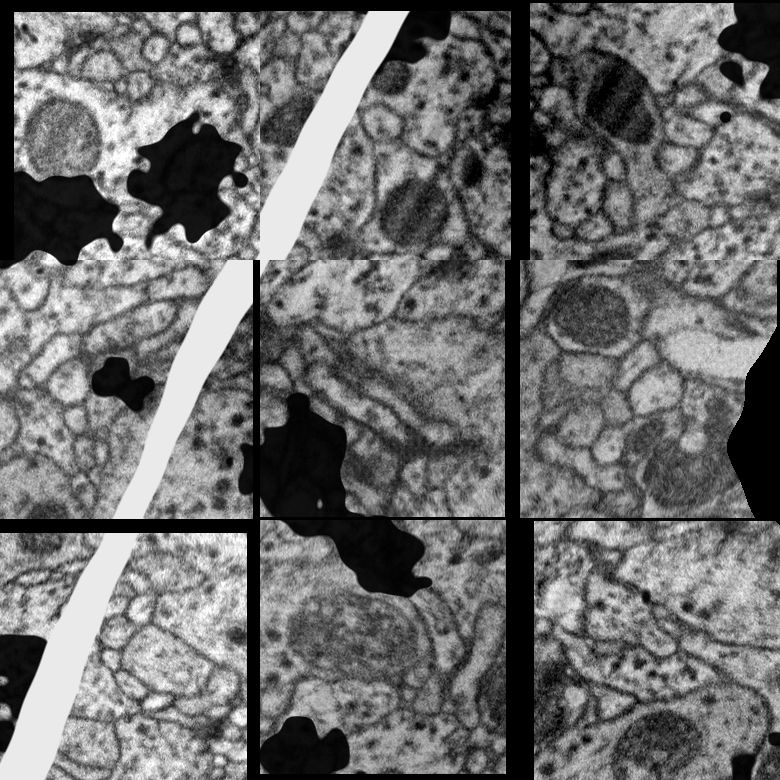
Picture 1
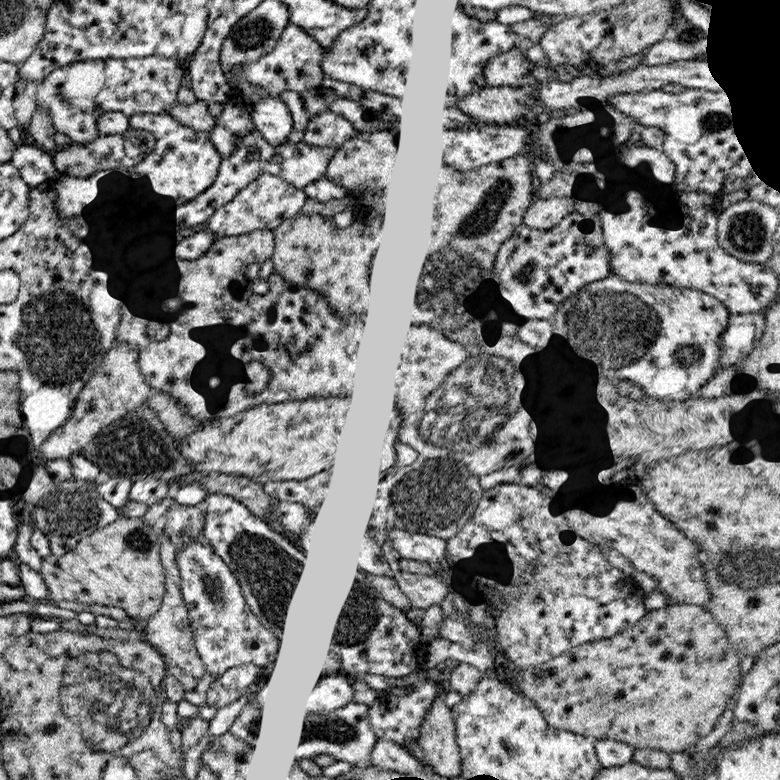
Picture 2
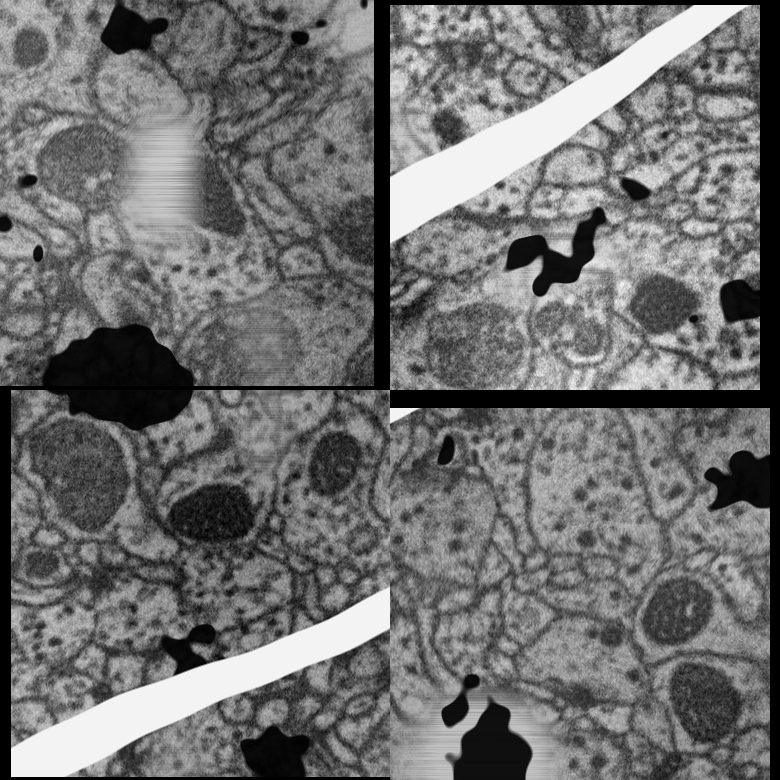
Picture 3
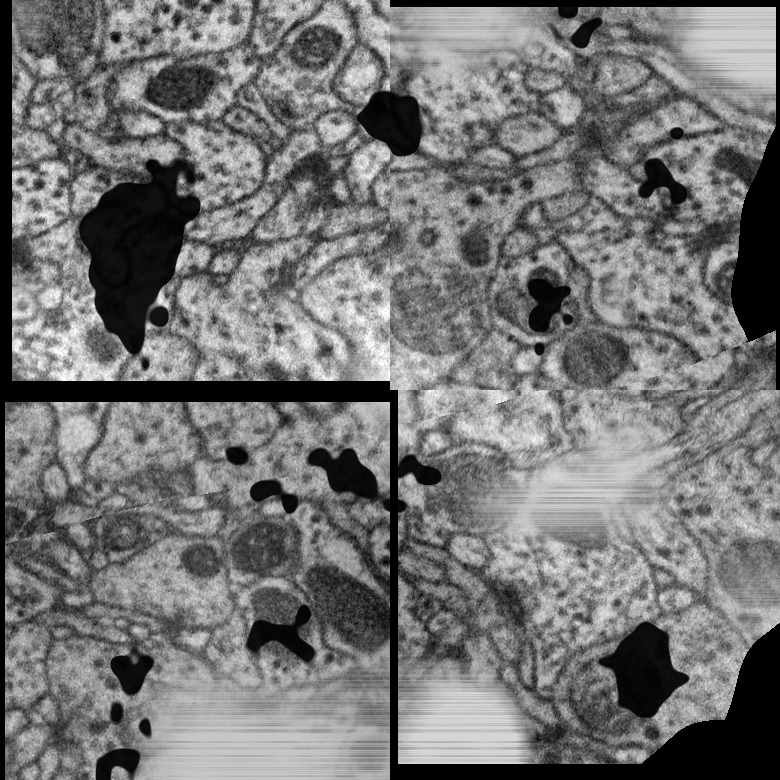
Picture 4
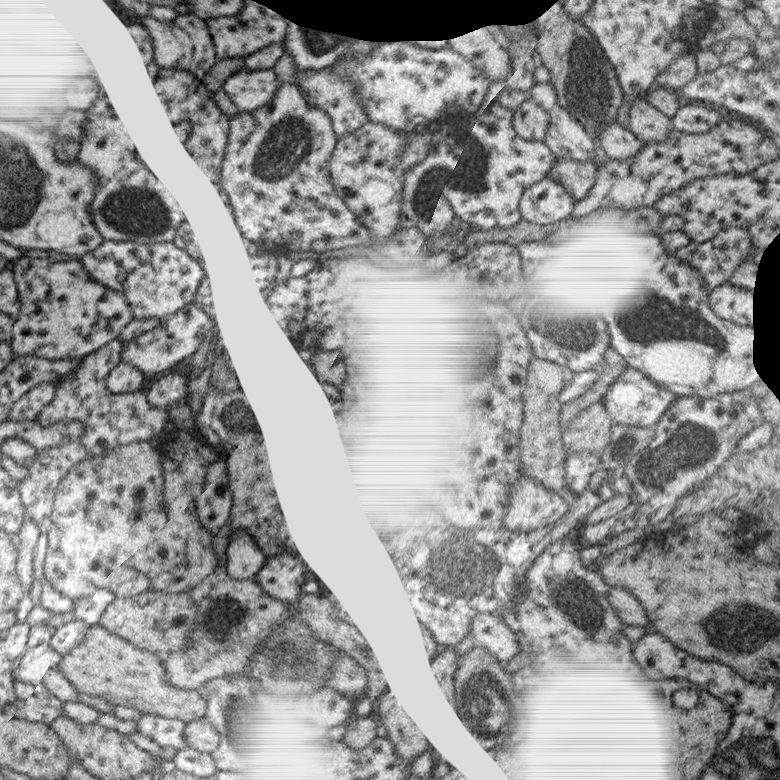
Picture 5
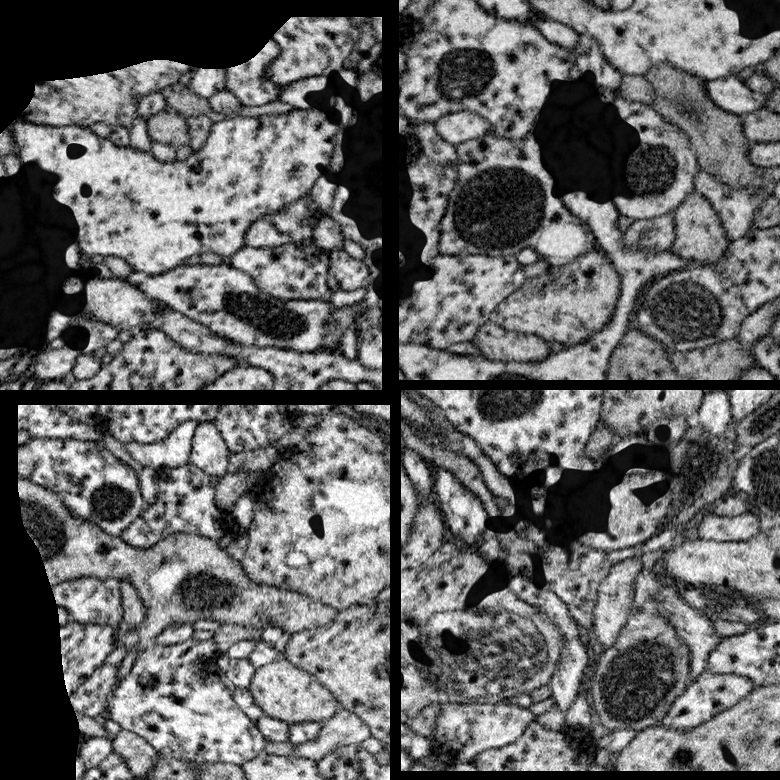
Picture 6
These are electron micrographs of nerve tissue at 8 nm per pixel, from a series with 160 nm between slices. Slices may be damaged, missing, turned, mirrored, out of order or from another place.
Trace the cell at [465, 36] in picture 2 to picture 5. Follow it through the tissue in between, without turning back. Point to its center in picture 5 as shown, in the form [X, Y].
[481, 165]

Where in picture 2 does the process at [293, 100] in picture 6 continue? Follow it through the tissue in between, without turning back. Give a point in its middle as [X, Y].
[229, 0]

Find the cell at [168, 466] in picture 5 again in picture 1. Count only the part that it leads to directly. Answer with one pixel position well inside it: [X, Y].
[269, 419]

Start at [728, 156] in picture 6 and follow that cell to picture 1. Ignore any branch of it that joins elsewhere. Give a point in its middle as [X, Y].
[609, 98]

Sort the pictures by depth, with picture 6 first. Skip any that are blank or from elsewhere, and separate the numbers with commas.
6, 1, 5, 3, 4, 2

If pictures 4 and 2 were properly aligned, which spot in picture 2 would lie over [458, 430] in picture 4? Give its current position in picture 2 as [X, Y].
[425, 438]

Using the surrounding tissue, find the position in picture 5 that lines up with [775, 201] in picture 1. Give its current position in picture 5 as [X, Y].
[735, 210]

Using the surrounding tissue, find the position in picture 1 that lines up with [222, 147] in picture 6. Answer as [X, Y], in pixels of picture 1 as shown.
[158, 96]

